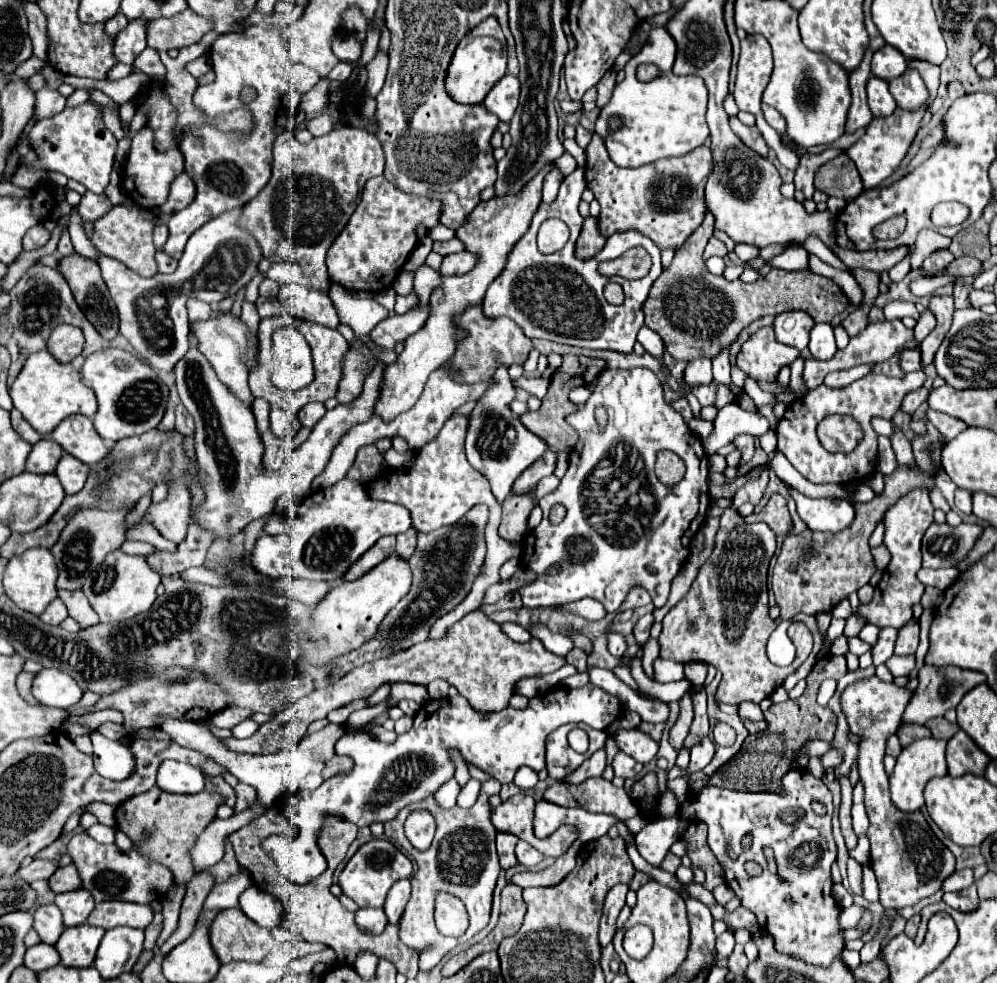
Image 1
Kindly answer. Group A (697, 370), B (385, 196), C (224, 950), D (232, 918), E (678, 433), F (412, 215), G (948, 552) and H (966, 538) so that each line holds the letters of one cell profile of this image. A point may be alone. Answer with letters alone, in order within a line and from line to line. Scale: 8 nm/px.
A
B F
C D
E
G H

